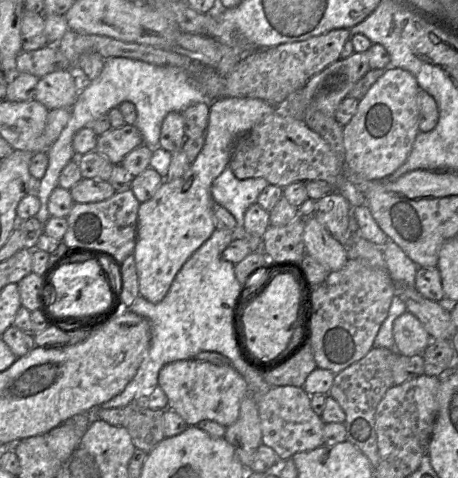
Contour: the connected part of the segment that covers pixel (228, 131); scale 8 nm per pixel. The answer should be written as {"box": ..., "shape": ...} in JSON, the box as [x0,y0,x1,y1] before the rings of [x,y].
{"box":[133,97,275,303],"shape":[[[222,97],[210,102],[205,142],[195,161],[181,177],[164,179],[154,196],[140,203],[133,255],[139,295],[146,300],[151,303],[161,302],[186,261],[210,238],[216,229],[211,195],[213,181],[229,167],[237,141],[274,112],[275,107],[256,98]]]}

